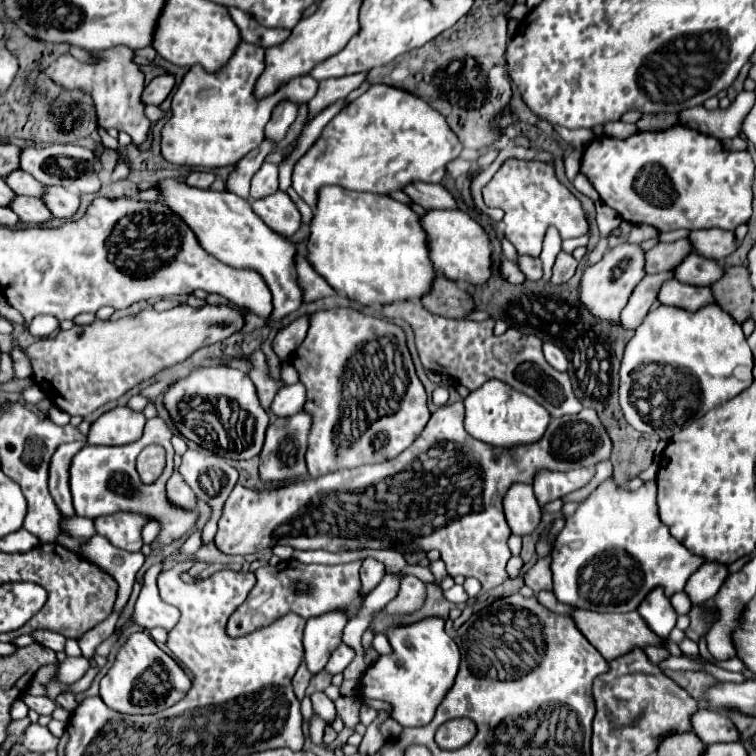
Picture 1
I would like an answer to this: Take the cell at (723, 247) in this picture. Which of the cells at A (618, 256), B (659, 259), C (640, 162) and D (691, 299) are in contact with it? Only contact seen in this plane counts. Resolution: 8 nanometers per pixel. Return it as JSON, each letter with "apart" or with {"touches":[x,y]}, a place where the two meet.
{"A":"apart","B":{"touches":[691,243]},"C":{"touches":[712,227]},"D":"apart"}

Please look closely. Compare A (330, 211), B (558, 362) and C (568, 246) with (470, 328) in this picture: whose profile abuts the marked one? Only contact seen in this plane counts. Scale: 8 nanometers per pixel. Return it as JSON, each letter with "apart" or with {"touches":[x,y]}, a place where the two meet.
{"A":{"touches":[398,301]},"B":{"touches":[550,363]},"C":"apart"}

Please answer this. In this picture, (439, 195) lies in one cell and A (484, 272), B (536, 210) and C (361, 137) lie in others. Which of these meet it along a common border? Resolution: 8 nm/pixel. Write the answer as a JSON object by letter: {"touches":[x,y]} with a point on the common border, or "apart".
{"A":{"touches":[442,208]},"B":"apart","C":{"touches":[421,181]}}

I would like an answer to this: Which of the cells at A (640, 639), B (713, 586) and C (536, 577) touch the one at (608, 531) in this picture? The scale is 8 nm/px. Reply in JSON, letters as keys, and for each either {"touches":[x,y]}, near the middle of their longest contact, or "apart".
{"A":{"touches":[605,612]},"B":{"touches":[692,574]},"C":{"touches":[551,572]}}

